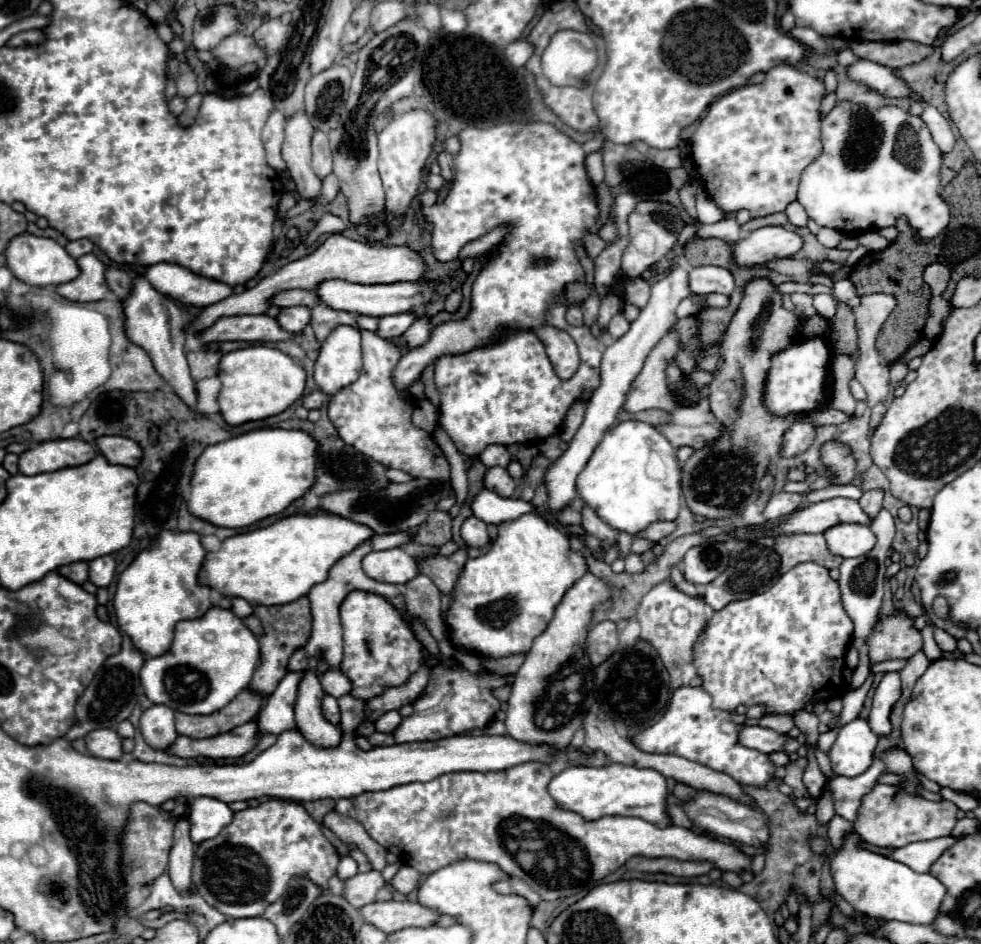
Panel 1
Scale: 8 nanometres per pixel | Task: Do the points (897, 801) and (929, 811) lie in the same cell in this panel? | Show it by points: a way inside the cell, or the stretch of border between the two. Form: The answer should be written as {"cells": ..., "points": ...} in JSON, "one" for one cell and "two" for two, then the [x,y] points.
{"cells":"one","points":[[913,807]]}

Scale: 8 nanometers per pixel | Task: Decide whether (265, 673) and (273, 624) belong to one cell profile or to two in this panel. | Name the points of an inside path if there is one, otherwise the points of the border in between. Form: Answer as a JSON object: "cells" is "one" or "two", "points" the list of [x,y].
{"cells":"one","points":[[267,648]]}

